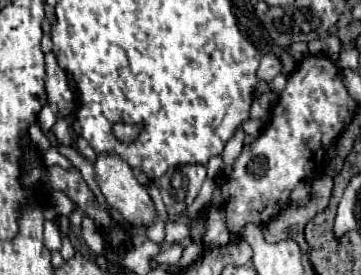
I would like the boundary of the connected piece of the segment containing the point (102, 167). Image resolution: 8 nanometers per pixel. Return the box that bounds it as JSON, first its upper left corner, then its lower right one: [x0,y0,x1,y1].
[95,155,159,227]

